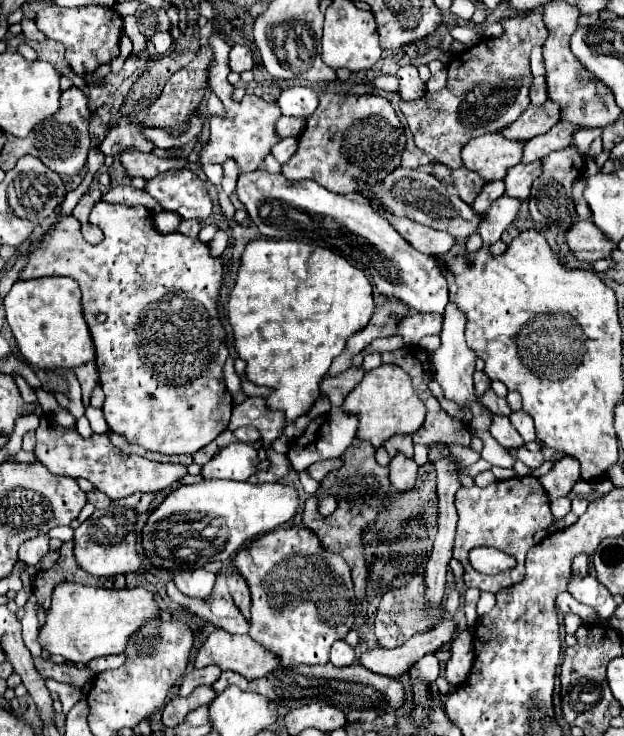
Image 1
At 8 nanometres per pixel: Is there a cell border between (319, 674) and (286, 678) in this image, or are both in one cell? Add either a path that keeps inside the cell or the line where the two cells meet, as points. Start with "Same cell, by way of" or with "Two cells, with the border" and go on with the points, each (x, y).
Same cell, by way of (296, 671)

